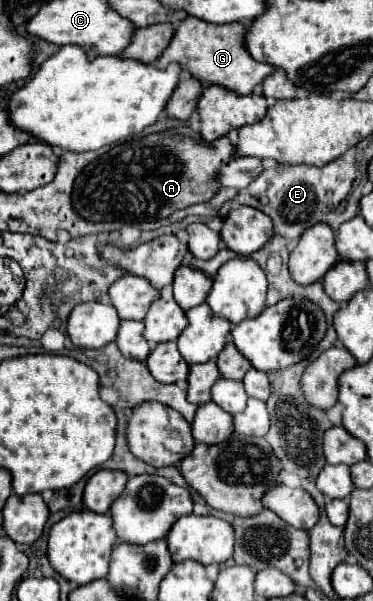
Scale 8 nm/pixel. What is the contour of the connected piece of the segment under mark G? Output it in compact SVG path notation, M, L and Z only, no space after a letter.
M186 17L180 21L178 29L174 31L174 37L166 51L158 57L158 67L166 67L166 63L180 63L182 71L188 71L194 79L198 79L204 87L206 85L222 85L228 91L234 91L238 95L252 93L264 77L274 73L274 67L268 67L266 63L254 61L246 47L244 47L244 31L246 25L242 23L230 23L230 25L214 25L204 23L196 17Z

